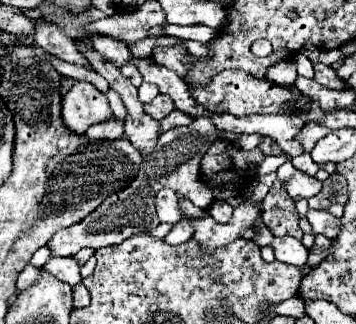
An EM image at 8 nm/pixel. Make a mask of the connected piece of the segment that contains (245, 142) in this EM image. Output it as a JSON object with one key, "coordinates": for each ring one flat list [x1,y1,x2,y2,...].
{"coordinates":[[244,134,238,142,235,142,235,145,237,145,237,147,241,147,241,149,249,151,257,147,261,142,262,138,263,136,259,134]]}

